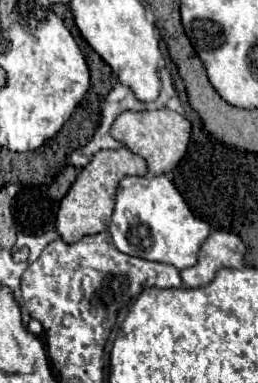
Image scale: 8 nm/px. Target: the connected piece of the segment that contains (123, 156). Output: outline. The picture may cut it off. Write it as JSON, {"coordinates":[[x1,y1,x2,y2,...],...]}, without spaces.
{"coordinates":[[125,147,111,149,111,151,99,151,91,159,91,163,81,171,77,181,71,185,69,193,59,203,57,221,55,221,55,231,57,231,59,239,63,239,67,245,73,245,85,235,97,235,97,233,107,231,111,213,113,213,115,189,117,189,121,177,127,177,127,175,143,177,145,173,147,173,145,161]]}

